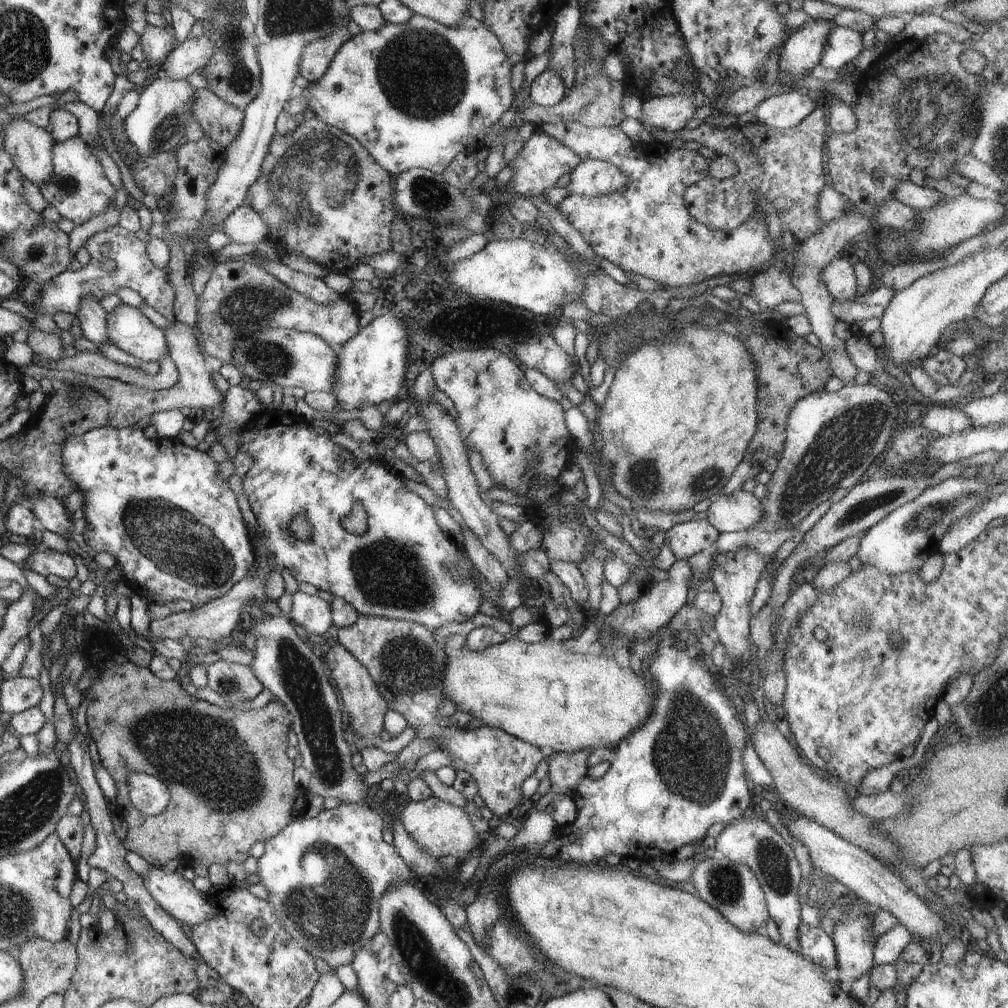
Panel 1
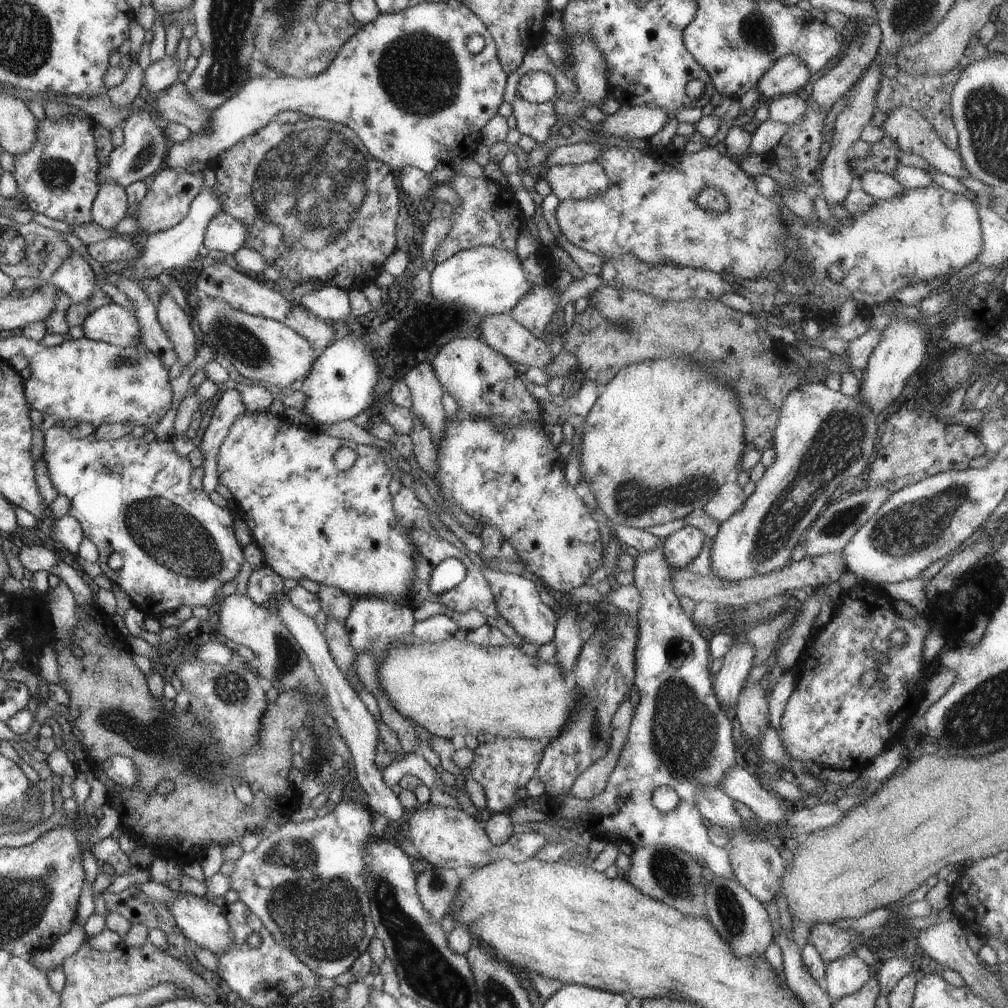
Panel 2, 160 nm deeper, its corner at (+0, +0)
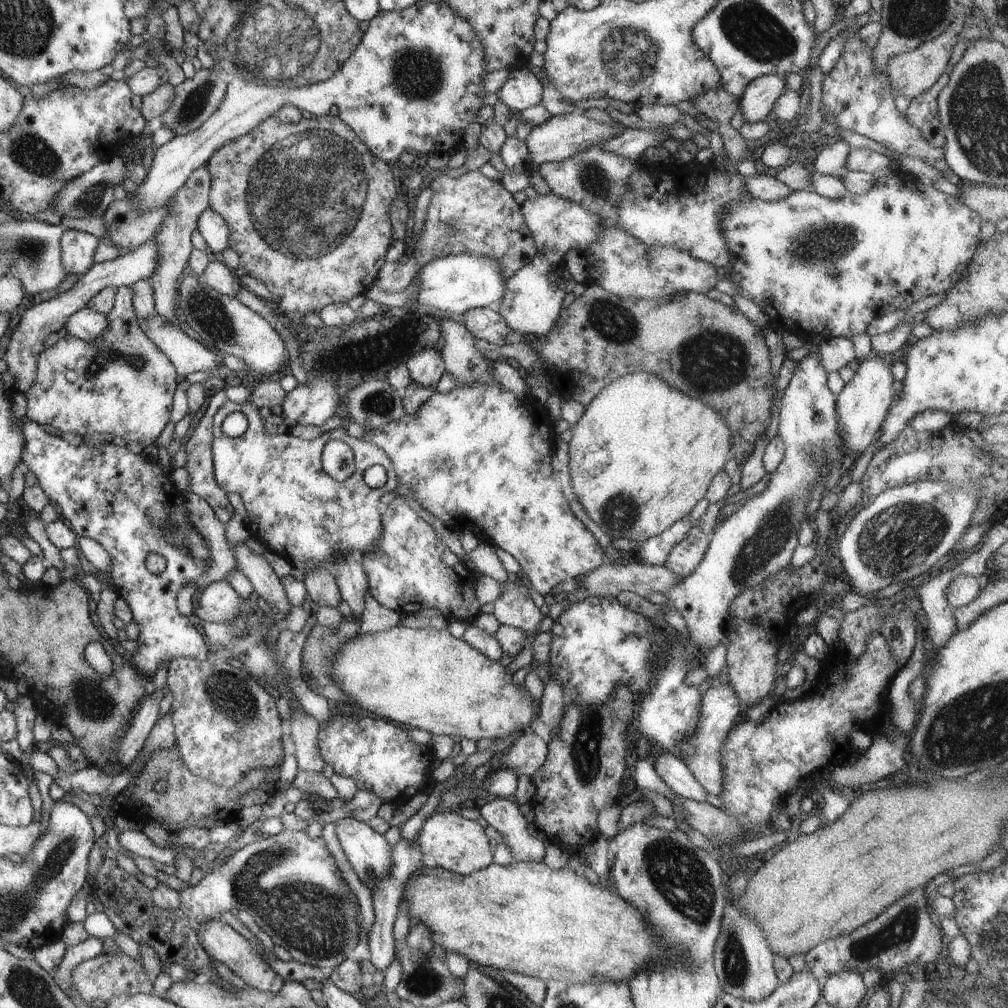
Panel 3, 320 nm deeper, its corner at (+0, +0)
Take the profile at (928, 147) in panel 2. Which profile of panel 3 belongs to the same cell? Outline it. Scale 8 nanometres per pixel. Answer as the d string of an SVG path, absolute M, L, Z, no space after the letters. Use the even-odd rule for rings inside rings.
M859 33L848 35L839 60L822 82L821 114L824 120L825 114L832 114L841 130L862 135L904 156L924 159L928 164L942 158L942 148L930 145L920 134L920 129L911 125L905 114L898 112L894 98L890 79L877 67L873 49L860 38Z

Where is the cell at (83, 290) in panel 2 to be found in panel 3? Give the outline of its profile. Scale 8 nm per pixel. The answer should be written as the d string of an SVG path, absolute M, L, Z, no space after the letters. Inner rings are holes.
M67 228L61 236L61 259L66 274L82 278L95 263L93 254L101 242L97 236L86 231Z

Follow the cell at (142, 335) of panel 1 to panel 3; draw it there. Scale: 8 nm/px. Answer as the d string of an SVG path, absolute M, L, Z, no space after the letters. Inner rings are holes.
M85 307L72 314L66 320L63 328L69 336L84 341L97 342L101 336L104 336L104 330L108 328L108 316Z

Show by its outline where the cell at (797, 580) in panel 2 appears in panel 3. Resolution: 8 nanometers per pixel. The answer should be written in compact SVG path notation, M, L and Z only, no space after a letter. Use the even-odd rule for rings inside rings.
M630 562L624 565L614 565L612 563L602 563L600 568L596 568L594 572L588 572L584 574L582 578L576 579L579 584L579 588L584 588L588 590L592 596L601 597L616 597L619 592L624 590L628 592L633 592L633 594L638 594L643 598L648 598L650 593L658 592L661 594L668 594L668 590L672 586L676 586L682 578L676 576L674 572L668 570L666 566L648 566L646 563L642 564L640 562Z

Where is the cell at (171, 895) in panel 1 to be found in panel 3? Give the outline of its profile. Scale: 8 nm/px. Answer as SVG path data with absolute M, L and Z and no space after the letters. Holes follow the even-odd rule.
M218 918L210 919L207 923L199 925L197 937L200 939L202 946L209 949L209 956L212 959L222 962L244 980L248 987L252 987L261 991L271 992L276 994L280 992L283 985L283 980L278 973L274 971L269 964L260 956L260 953L252 948L252 944L242 935L238 934L234 928L230 928L228 924L218 922Z

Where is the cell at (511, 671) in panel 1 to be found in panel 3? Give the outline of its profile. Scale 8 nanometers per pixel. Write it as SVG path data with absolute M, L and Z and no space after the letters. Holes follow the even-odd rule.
M403 624L376 634L362 634L358 636L358 638L354 637L352 640L344 642L344 646L338 648L338 652L334 654L334 660L332 660L332 676L334 676L332 682L335 681L338 686L342 688L342 692L352 698L354 704L350 704L349 709L357 710L365 714L372 714L372 716L378 719L390 720L406 728L422 729L426 732L430 732L432 735L446 734L446 736L453 737L457 740L470 738L476 742L480 740L480 738L494 740L496 738L509 736L511 732L517 730L523 732L529 730L530 723L534 720L534 716L536 716L536 708L534 704L532 704L532 697L527 691L527 688L516 688L516 686L512 684L513 675L510 670L506 670L506 667L500 666L499 662L488 660L482 652L478 652L476 648L472 648L472 645L468 644L464 639L452 636L448 629L438 632L438 630L434 630L434 628L432 628L432 630L408 628Z

